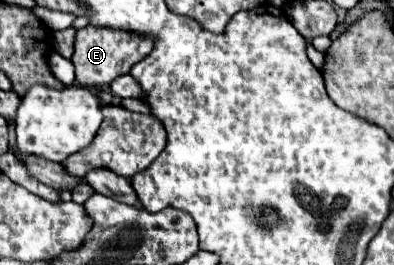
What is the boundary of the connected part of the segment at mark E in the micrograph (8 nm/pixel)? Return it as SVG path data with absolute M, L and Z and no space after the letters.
M96 25L78 29L74 55L72 55L72 63L76 67L76 83L86 87L112 83L112 79L116 79L118 75L126 75L132 69L132 65L142 61L152 49L154 49L152 35L140 35L134 31L96 27Z

